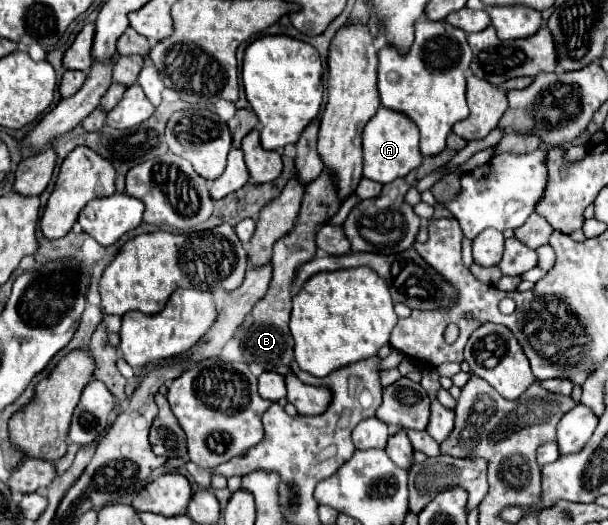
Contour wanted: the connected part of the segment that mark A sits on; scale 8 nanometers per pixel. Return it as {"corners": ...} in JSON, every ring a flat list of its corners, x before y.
{"corners":[[379,109,375,117,369,119,363,131,363,177,377,183,391,183,397,177,405,177,409,171,417,169,423,161,419,153,419,129,403,117,403,113,391,113,391,109]]}

